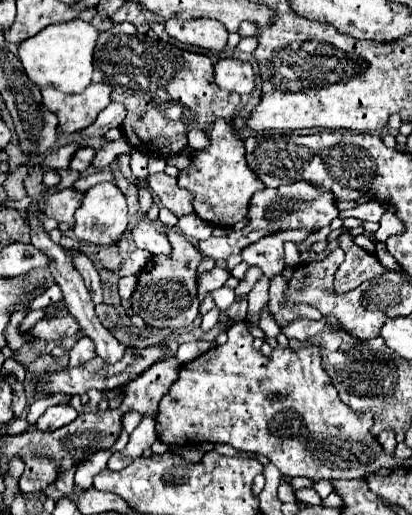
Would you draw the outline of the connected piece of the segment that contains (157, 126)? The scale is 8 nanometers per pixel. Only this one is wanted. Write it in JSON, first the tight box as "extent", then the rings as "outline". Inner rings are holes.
{"extent":[93,23,241,157],"outline":[[[131,23],[115,25],[111,31],[105,31],[99,35],[99,41],[95,47],[93,81],[109,83],[111,101],[125,105],[127,119],[123,121],[123,135],[129,141],[129,145],[145,155],[155,155],[155,157],[171,157],[171,155],[187,151],[187,133],[191,129],[205,131],[217,119],[225,119],[227,123],[235,127],[233,119],[235,119],[237,107],[241,105],[241,97],[237,93],[229,93],[217,87],[215,69],[207,55],[191,53],[165,41],[153,41],[147,35],[141,35]]]}

